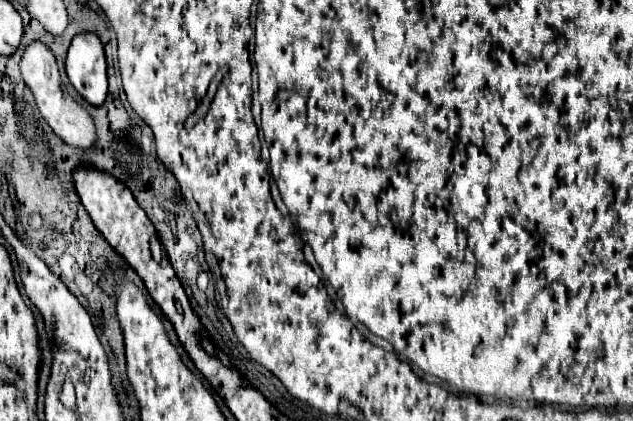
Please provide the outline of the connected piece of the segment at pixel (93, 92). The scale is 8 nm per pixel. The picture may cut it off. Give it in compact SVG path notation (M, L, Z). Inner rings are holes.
M79 34L73 38L67 62L67 76L73 88L93 106L101 106L107 98L107 62L103 44L97 34Z

